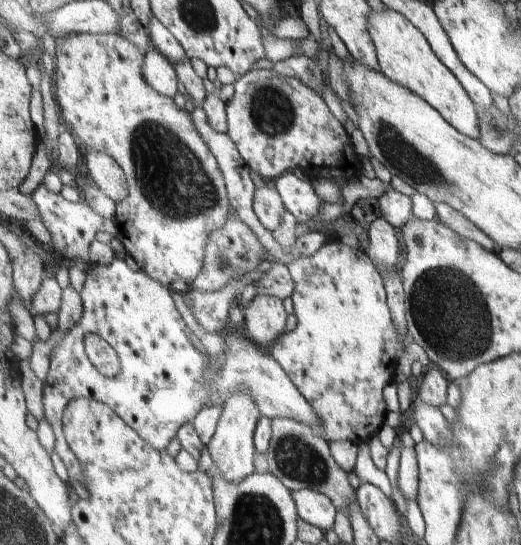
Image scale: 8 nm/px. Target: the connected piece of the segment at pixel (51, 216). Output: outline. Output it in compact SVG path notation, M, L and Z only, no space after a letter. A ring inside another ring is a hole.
M45 182L39 184L32 196L38 204L42 220L46 223L54 239L53 247L55 249L50 250L50 248L44 246L48 252L57 250L67 258L73 257L73 255L81 255L88 259L89 245L95 239L97 231L109 233L112 236L118 233L118 226L115 221L97 213L82 196L78 202L72 203L69 199L65 199L60 192L51 191Z

